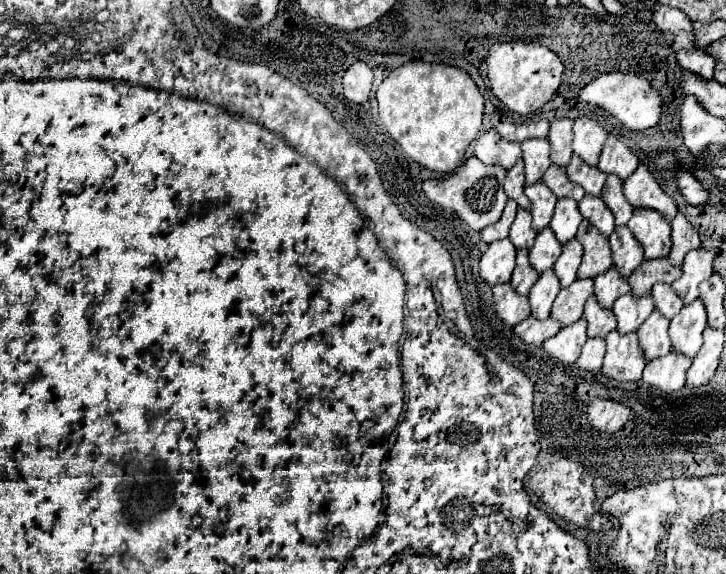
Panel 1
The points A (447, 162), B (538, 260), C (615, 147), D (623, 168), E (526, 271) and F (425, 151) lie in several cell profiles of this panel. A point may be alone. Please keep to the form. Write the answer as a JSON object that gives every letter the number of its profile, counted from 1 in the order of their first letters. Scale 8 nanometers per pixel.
{"A":1,"B":2,"C":3,"D":3,"E":4,"F":1}

